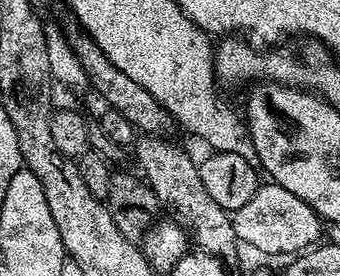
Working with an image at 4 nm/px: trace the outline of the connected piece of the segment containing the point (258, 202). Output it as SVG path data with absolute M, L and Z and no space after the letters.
M271 181L261 184L254 197L234 211L231 216L237 240L266 255L300 253L313 246L321 238L319 235L322 220L317 212L310 209L290 190Z

